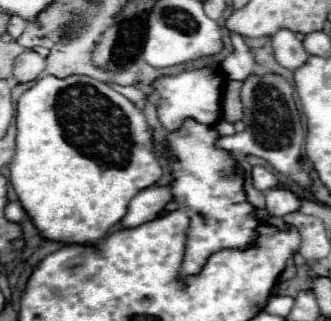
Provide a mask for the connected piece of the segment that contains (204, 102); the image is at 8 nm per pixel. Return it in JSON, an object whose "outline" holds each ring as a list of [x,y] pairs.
{"outline":[[[201,68],[187,70],[177,76],[163,76],[155,82],[155,92],[159,94],[159,120],[163,128],[175,130],[175,126],[183,124],[183,118],[199,118],[199,122],[215,124],[221,118],[221,90],[223,76],[219,68]]]}

